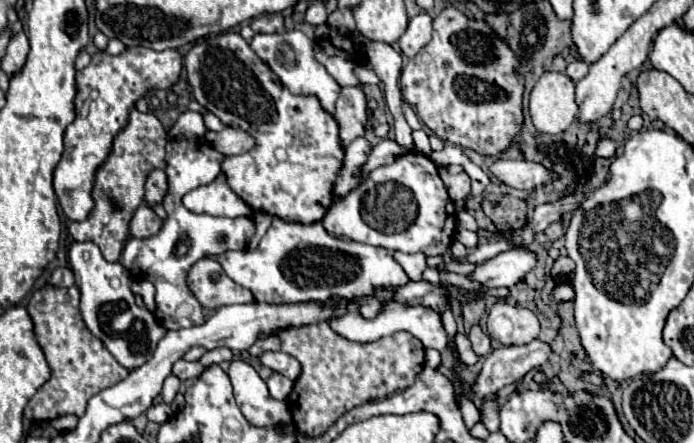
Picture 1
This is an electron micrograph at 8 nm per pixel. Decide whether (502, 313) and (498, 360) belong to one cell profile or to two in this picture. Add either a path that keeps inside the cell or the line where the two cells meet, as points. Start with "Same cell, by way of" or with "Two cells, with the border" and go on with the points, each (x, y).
Two cells, with the border (502, 346), (526, 345), (527, 343), (533, 341), (533, 339), (537, 338)

